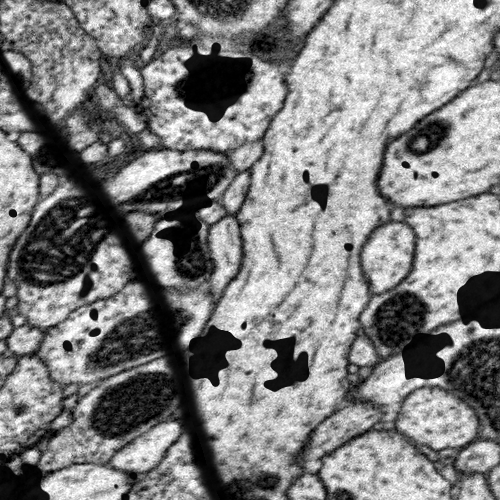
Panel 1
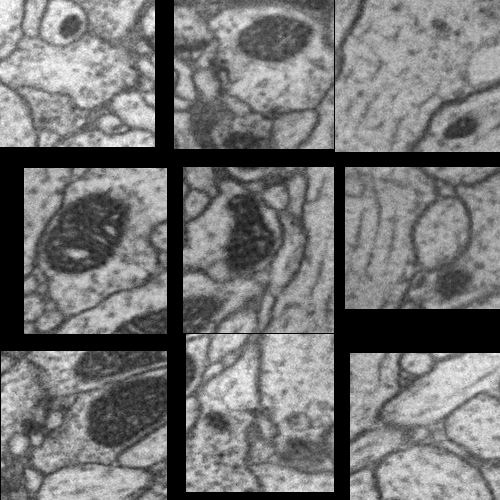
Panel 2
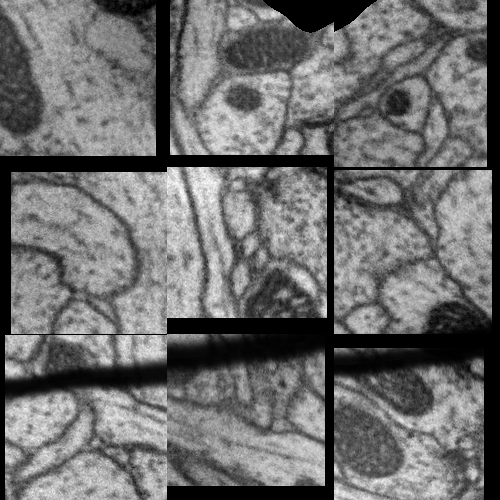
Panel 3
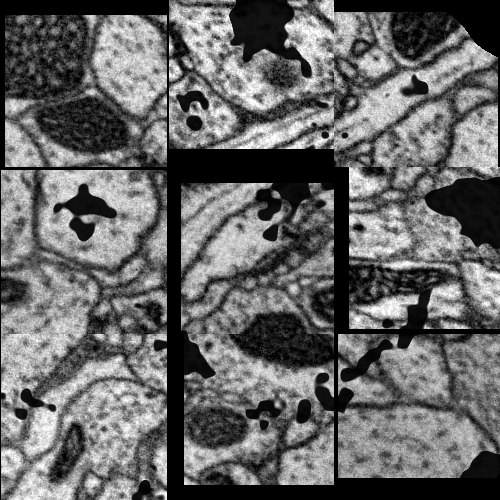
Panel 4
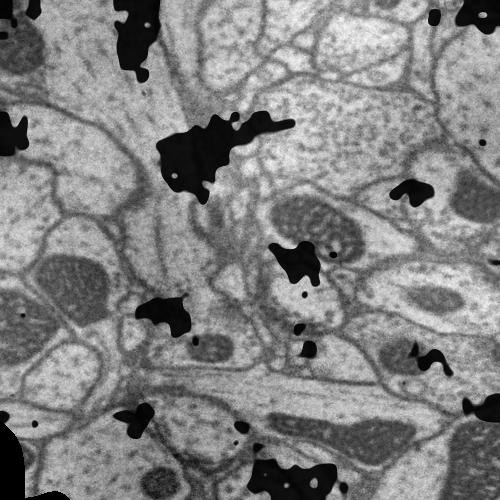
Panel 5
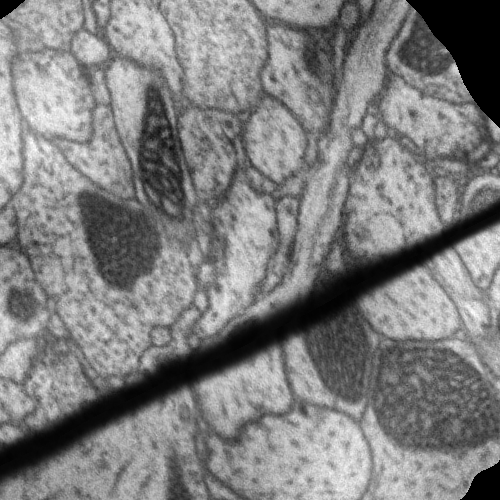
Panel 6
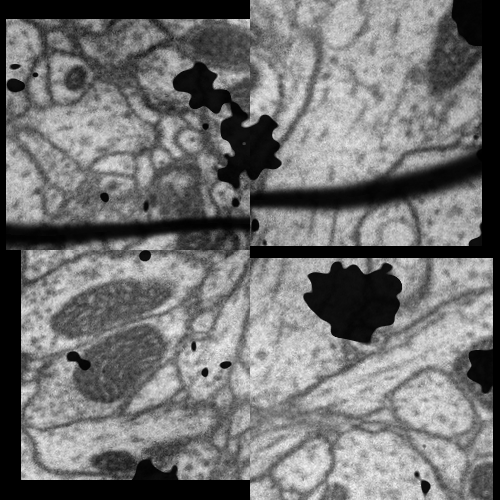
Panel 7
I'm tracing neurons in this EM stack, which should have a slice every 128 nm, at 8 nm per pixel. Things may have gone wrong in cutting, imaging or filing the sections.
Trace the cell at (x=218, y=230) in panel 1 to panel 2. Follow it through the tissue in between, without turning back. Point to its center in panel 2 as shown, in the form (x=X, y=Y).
(x=287, y=260)

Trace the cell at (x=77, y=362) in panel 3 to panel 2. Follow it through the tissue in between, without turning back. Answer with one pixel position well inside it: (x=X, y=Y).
(x=442, y=233)

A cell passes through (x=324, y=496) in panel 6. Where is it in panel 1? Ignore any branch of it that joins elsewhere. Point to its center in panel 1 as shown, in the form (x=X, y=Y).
(x=469, y=253)

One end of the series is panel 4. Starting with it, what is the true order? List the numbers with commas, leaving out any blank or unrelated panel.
4, 6, 5, 3, 7, 2, 1

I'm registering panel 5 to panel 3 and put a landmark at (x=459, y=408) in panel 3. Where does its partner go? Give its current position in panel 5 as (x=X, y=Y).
(x=490, y=305)

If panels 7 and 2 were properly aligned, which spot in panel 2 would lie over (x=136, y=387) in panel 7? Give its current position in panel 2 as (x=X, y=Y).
(x=141, y=437)

